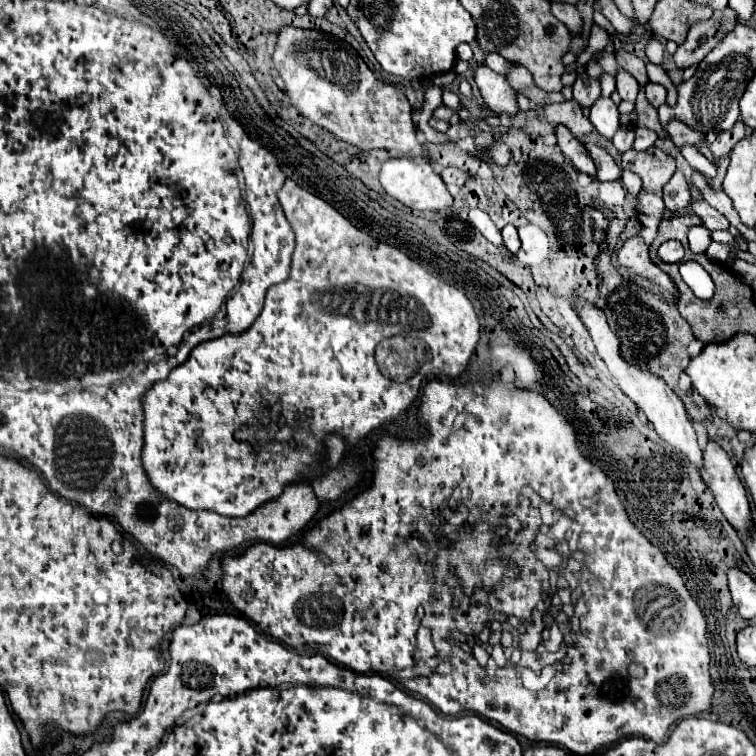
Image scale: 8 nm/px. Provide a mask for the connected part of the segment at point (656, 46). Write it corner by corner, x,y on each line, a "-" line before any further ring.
651,38
645,49
648,59
654,64
661,64
665,48
654,38

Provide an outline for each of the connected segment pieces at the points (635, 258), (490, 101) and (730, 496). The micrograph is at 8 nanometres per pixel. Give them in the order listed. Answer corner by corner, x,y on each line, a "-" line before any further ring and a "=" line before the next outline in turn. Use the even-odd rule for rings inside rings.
634,236
634,238
628,238
622,248
618,250
618,264
632,270
636,276
640,278
648,278
652,280
654,284
660,286
662,292
670,294
672,300
674,300
674,282
670,280
670,276
666,272
652,264
650,258
648,258
648,246
646,242
642,240
642,236
=
480,66
480,68
476,68
474,78
484,96
485,103
497,115
513,116
519,111
516,92
512,90
512,86
508,86
508,82
502,74
496,74
490,68
=
708,442
704,450
704,474
710,478
710,490
732,528
740,534
742,542
748,542
748,530
752,530
750,506
746,490
728,458
728,454
714,442

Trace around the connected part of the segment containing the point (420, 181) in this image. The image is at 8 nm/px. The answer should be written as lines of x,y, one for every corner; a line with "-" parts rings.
390,158
382,164
380,170
380,184
392,198
402,196
402,204
408,208
422,208
422,210
442,210
452,204
452,196
434,168
428,162
414,162
410,158

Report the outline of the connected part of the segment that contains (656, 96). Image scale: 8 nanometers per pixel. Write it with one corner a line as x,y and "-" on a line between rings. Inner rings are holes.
648,84
648,86
644,86
644,94
646,94
648,102
654,108
660,108
666,102
666,88
660,86
660,84

